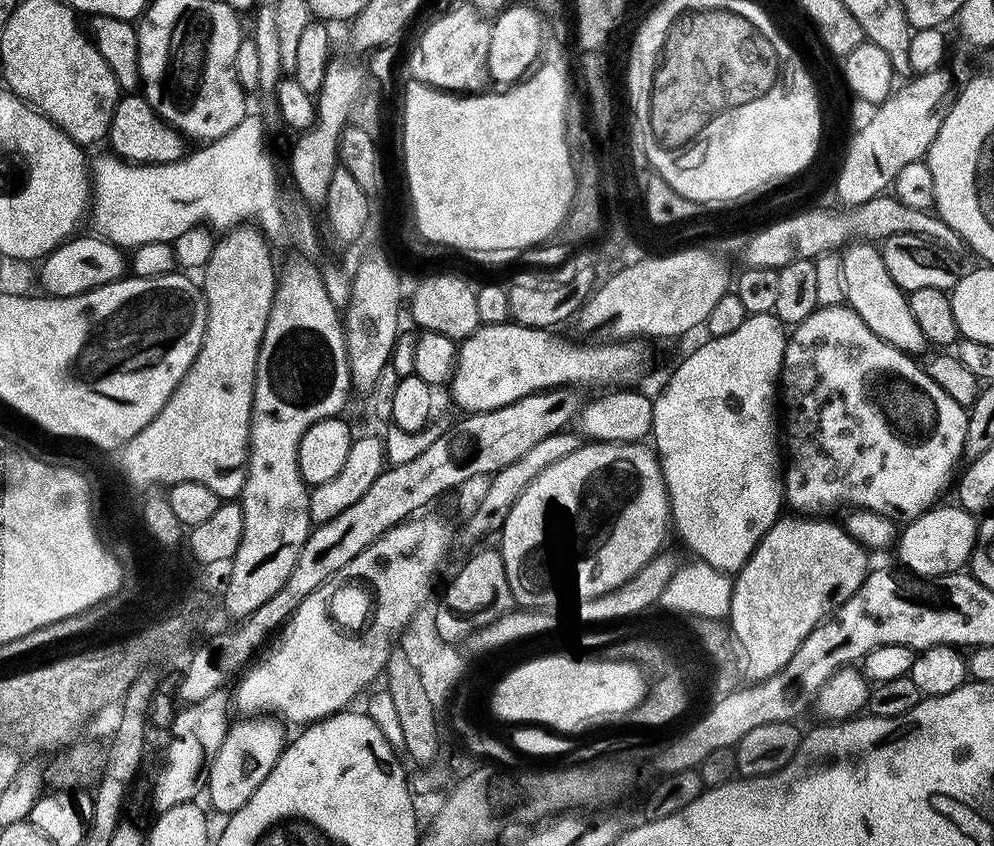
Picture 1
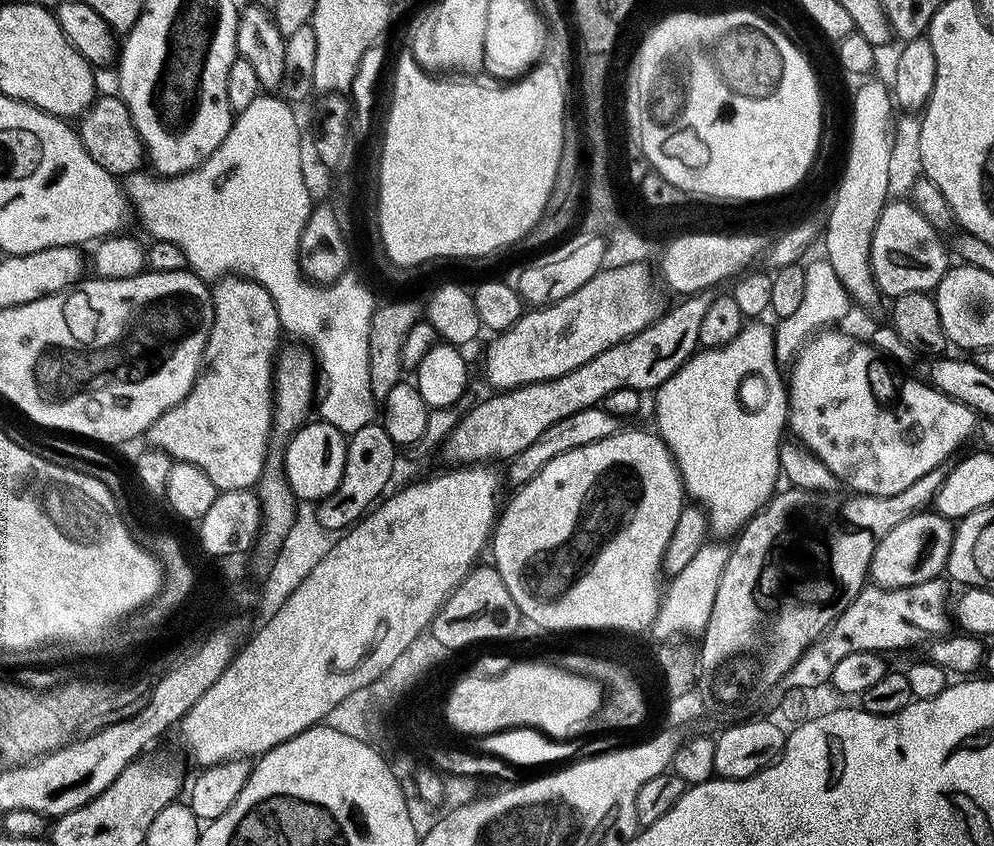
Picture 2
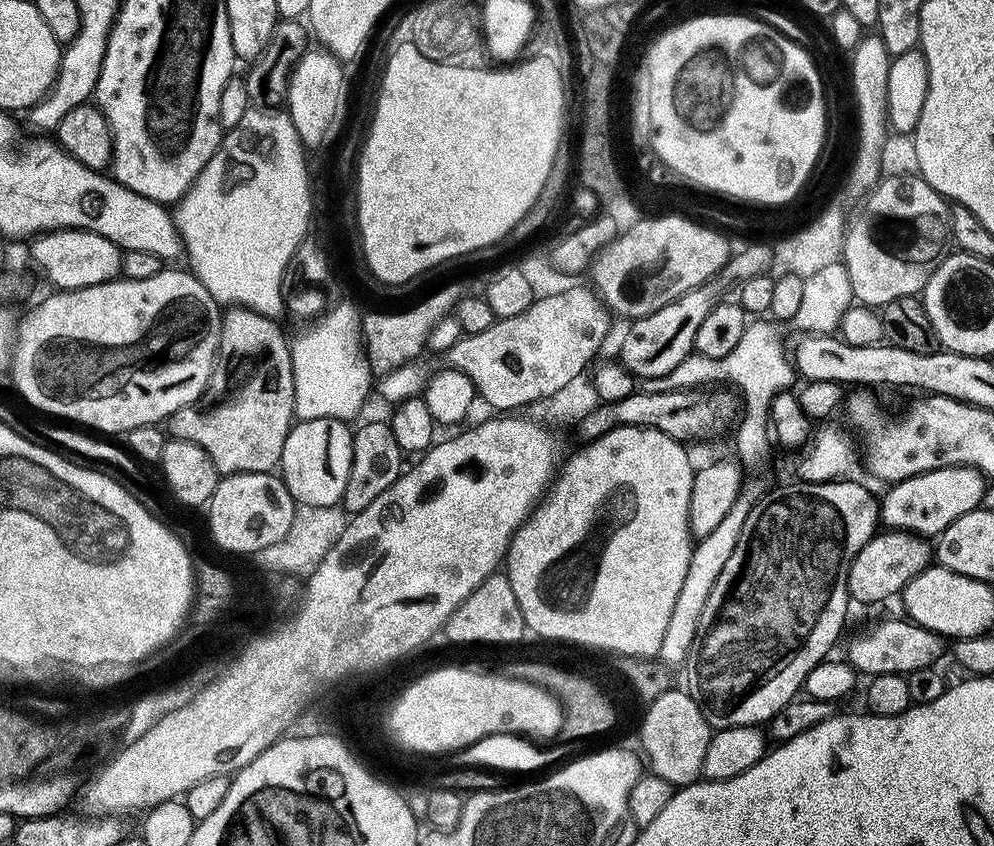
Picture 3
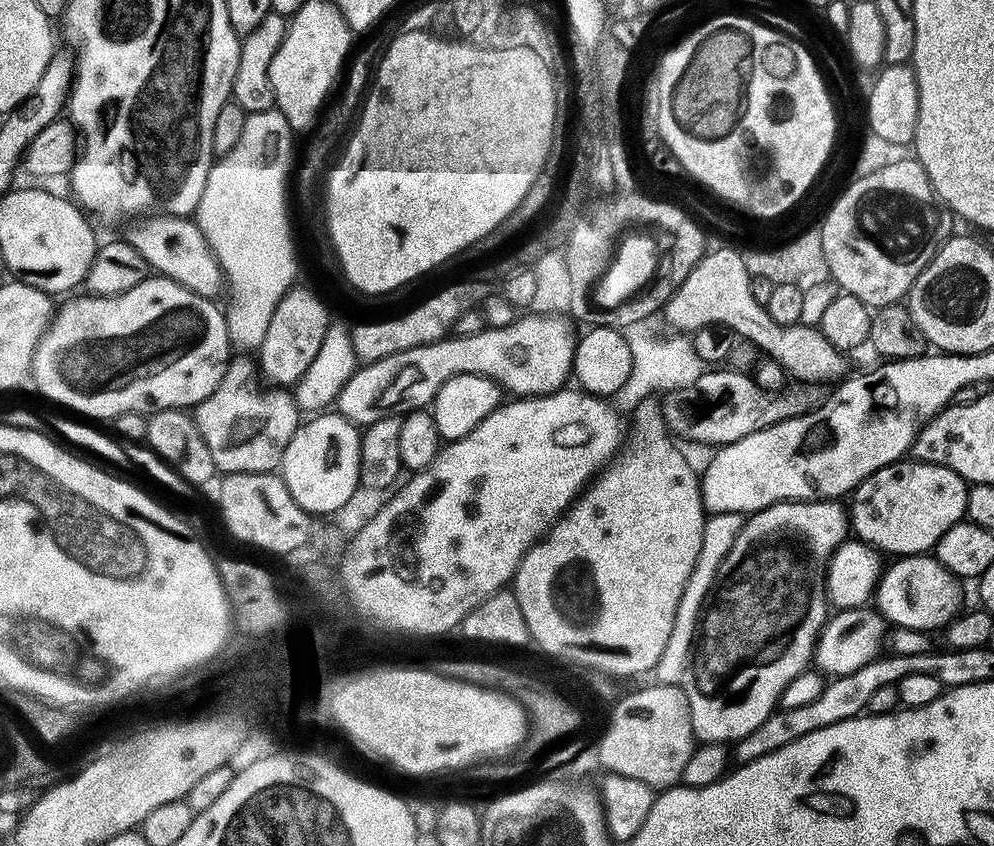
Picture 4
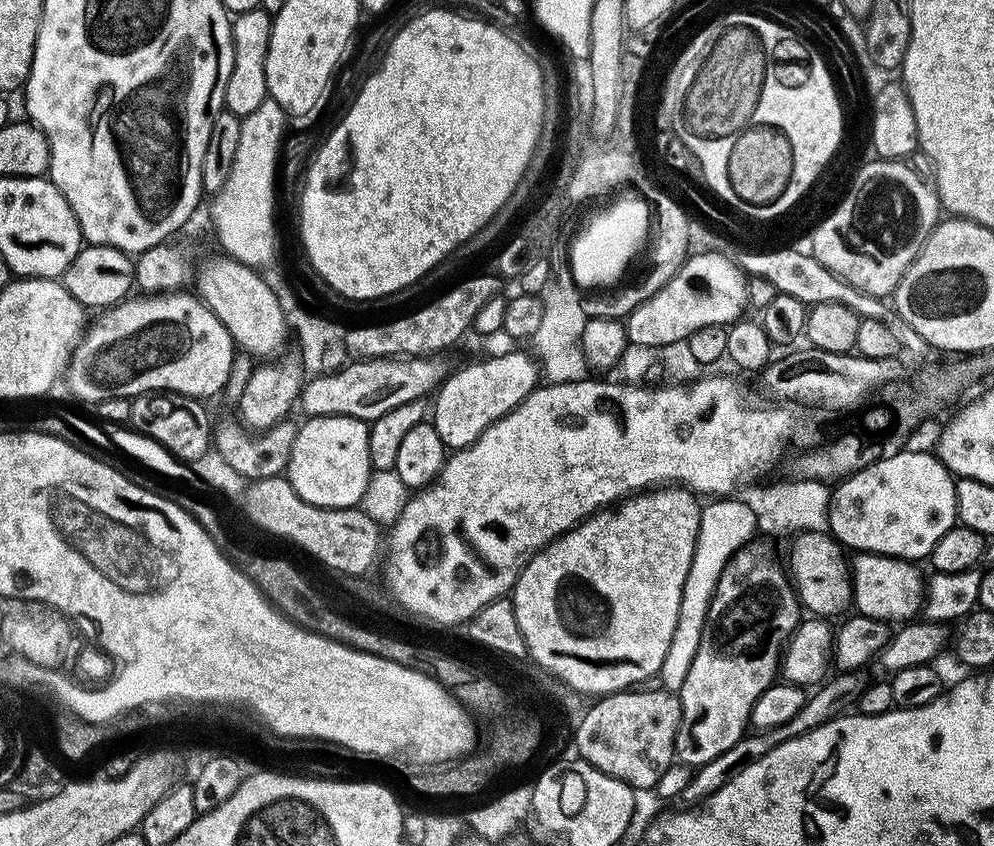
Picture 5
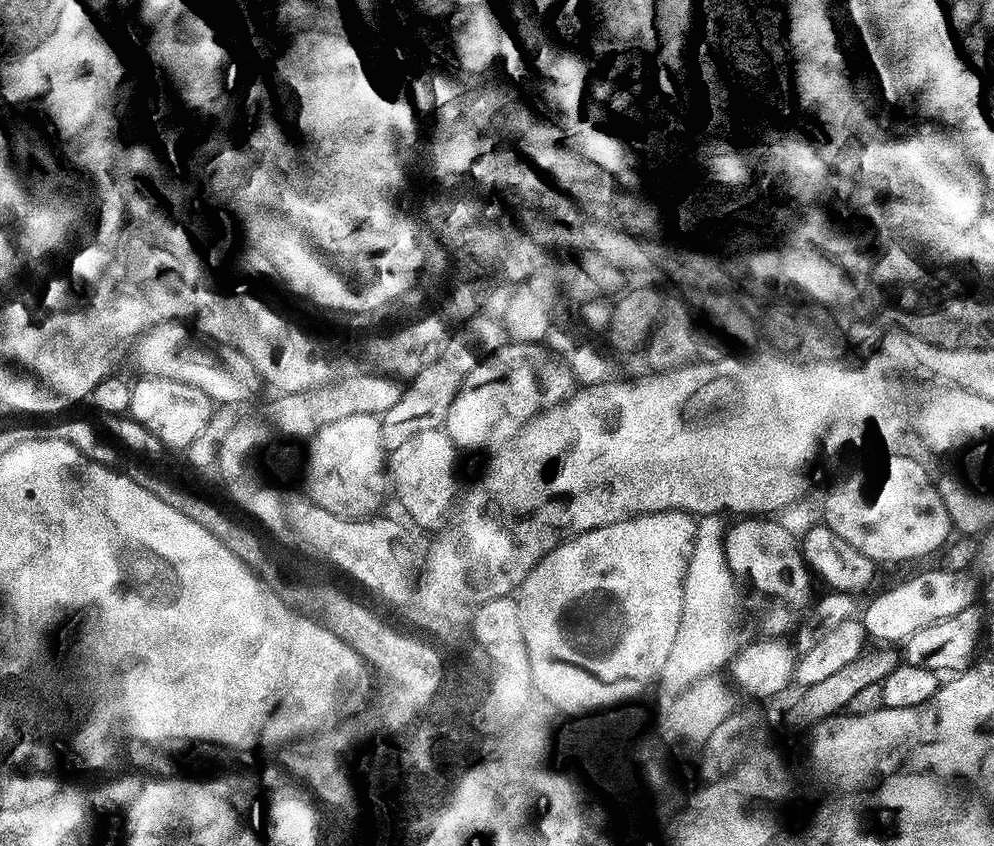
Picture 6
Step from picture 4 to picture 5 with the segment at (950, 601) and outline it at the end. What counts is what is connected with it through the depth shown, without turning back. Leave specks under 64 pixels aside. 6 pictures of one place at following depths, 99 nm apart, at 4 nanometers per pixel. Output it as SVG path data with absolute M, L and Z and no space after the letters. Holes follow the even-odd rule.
M855 553L849 563L849 576L852 579L852 599L857 613L892 624L915 619L923 607L926 587L917 568L919 567L911 561L898 559L896 556Z

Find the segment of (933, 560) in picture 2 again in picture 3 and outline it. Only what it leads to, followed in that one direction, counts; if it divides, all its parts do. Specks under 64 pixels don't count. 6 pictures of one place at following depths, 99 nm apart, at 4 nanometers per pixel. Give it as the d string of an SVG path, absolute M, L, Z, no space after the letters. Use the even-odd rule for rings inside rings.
M884 530L873 536L848 567L848 592L856 603L876 604L900 594L917 574L933 563L934 548L925 537Z

